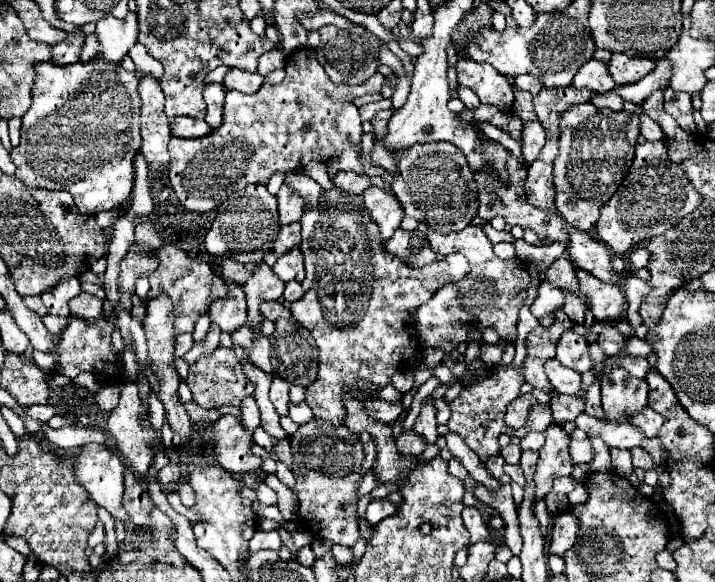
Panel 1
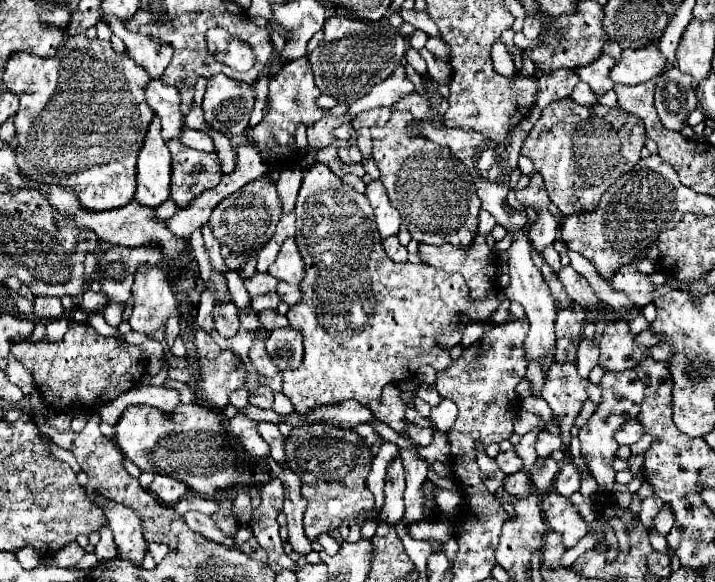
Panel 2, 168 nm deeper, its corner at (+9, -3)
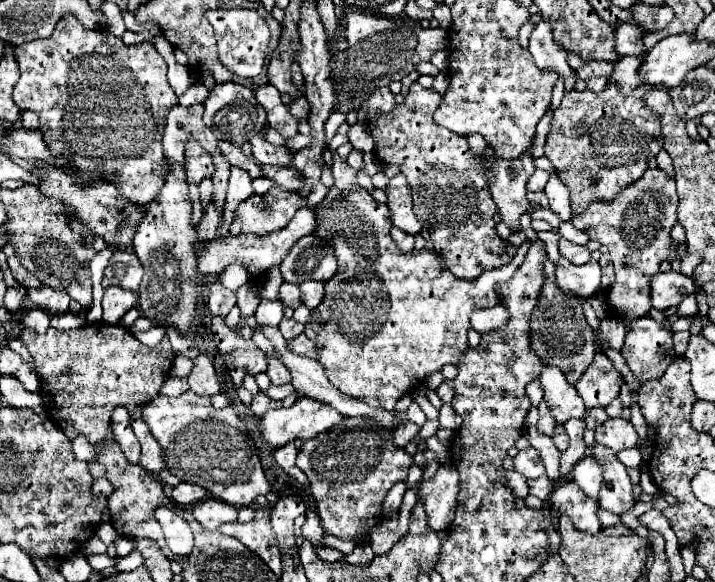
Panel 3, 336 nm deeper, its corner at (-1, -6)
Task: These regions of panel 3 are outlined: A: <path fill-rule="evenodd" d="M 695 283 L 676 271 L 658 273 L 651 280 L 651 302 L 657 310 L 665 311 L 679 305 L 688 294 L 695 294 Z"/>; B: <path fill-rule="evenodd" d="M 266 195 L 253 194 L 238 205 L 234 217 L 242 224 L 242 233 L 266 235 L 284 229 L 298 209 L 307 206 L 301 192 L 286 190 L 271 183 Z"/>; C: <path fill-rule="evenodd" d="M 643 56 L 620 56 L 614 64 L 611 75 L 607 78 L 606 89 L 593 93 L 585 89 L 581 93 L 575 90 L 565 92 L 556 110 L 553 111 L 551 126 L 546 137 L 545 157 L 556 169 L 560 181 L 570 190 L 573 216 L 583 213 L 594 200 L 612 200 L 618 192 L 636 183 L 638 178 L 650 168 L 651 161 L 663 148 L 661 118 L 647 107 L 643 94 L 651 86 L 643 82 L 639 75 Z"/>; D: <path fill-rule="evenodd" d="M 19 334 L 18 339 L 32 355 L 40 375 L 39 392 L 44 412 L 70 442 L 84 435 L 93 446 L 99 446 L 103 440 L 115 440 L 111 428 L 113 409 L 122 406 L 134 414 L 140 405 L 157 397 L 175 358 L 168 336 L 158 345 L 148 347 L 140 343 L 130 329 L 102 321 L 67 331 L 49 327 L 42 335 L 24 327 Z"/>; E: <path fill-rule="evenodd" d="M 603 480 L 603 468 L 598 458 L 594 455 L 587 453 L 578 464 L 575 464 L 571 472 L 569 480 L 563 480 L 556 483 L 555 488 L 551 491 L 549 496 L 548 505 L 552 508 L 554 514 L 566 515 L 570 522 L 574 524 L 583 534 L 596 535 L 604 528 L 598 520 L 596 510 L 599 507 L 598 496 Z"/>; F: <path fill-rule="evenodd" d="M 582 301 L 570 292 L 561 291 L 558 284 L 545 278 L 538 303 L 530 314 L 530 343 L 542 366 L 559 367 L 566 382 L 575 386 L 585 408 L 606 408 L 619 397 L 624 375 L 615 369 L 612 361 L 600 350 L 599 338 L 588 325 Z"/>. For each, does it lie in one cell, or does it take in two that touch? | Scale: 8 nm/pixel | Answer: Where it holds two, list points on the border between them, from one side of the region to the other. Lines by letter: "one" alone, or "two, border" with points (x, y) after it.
A: one
B: one
C: two, border (608, 78), (624, 94), (627, 94), (639, 84), (644, 83)
D: one
E: two, border (570, 479), (586, 494), (596, 500)
F: two, border (600, 350), (593, 356), (592, 361), (582, 372), (575, 386)

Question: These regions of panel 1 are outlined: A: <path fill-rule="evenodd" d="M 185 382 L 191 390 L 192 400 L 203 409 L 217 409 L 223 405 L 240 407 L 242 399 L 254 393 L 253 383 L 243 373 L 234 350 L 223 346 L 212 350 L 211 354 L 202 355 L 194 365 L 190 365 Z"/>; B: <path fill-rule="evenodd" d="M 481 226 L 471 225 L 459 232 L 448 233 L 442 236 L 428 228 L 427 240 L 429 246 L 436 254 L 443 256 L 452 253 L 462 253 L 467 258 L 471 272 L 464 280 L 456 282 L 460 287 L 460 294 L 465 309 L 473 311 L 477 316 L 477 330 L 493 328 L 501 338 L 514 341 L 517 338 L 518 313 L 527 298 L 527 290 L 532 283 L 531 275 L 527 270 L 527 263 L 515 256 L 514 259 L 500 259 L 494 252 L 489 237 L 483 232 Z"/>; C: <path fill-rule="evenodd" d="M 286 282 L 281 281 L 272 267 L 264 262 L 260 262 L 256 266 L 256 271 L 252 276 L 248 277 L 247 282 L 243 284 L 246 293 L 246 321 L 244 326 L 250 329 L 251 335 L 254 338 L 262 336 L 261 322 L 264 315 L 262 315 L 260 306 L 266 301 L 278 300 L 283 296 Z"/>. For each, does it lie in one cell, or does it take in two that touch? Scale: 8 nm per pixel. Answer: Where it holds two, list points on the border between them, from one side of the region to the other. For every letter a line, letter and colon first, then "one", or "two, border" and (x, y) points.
A: one
B: one
C: one

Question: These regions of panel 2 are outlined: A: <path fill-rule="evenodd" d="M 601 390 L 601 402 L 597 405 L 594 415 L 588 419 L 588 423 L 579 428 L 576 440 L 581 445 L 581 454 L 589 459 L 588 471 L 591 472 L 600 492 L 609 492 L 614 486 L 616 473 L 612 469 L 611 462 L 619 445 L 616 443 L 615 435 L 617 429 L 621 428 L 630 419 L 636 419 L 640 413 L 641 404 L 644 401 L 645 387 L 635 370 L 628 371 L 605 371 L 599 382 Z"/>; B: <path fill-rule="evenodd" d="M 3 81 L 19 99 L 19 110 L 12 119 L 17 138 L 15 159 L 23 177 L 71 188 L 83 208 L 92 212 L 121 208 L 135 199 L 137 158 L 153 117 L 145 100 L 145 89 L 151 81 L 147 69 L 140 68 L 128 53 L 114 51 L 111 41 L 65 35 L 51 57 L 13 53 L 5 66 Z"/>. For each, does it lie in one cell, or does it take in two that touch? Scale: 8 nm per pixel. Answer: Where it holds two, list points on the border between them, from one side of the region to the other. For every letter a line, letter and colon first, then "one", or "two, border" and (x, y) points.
A: one
B: one

